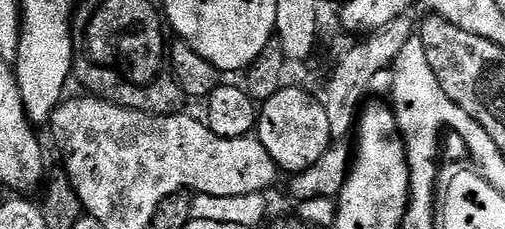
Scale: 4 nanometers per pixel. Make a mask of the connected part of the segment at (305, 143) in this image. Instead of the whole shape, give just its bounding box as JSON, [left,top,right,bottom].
[257,87,333,175]

